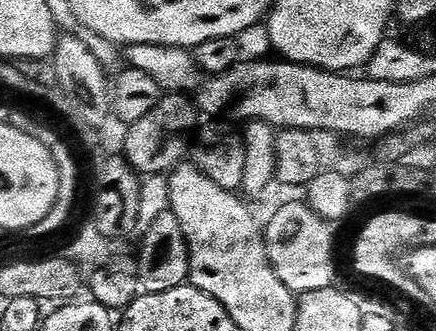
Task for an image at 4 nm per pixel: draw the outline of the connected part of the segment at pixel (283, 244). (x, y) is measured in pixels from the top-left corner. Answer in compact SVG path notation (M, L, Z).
M306 202L288 204L277 212L265 225L265 237L267 240L267 255L277 272L277 276L296 295L302 296L318 290L330 290L336 285L335 262L331 259L331 253L335 250L335 242L331 239L332 227Z

